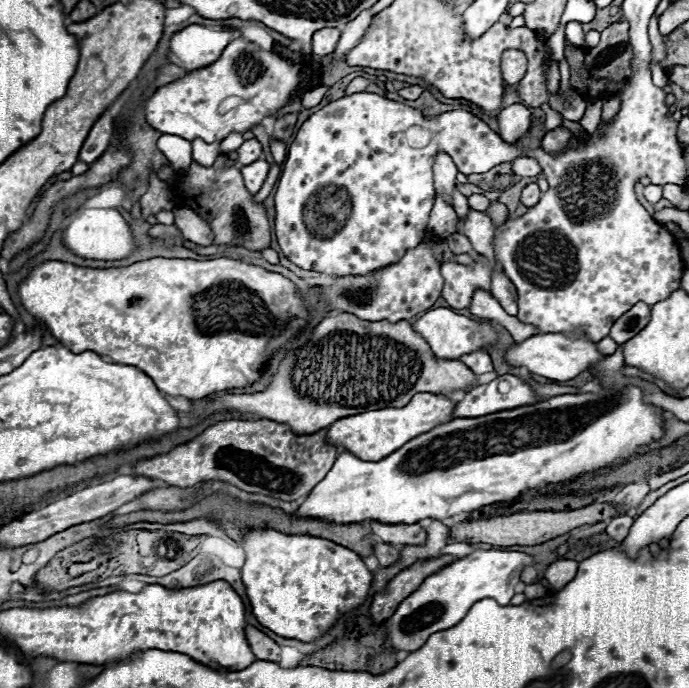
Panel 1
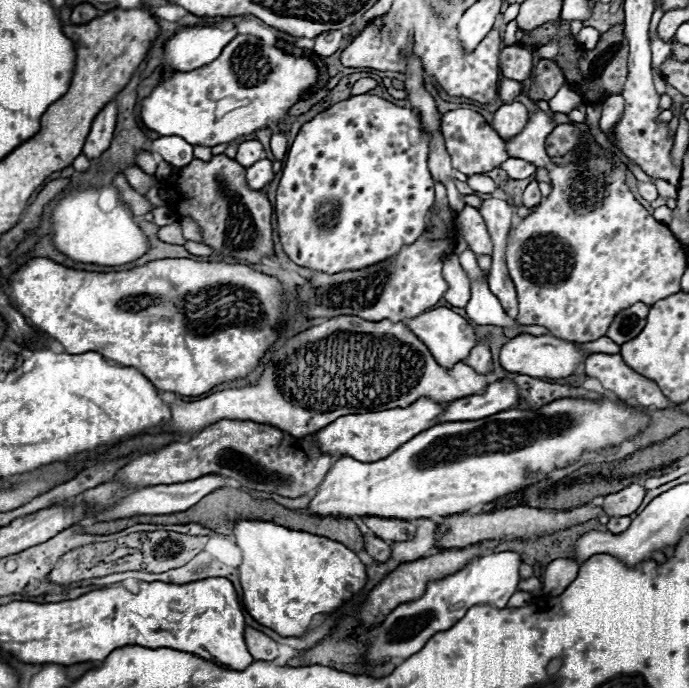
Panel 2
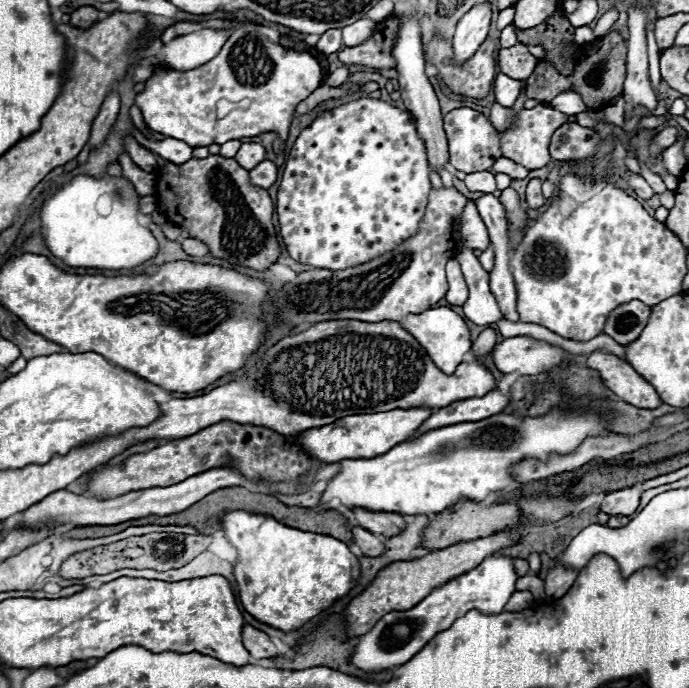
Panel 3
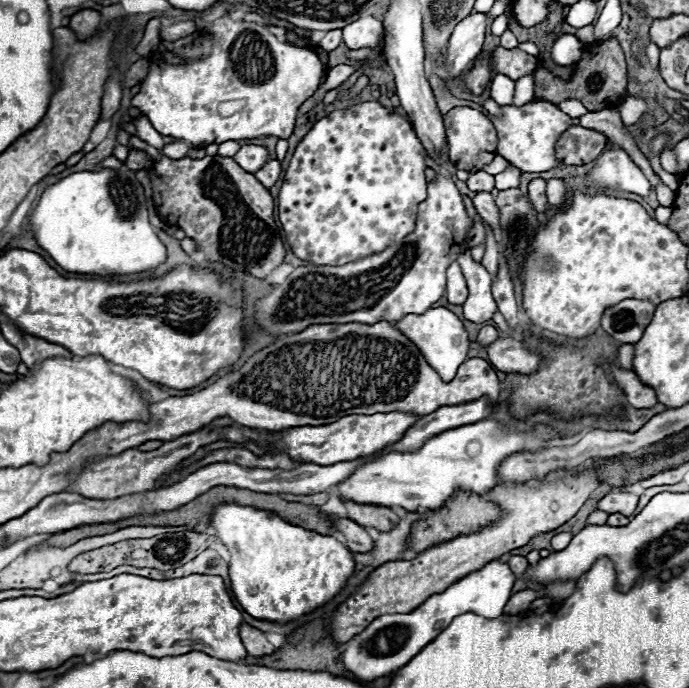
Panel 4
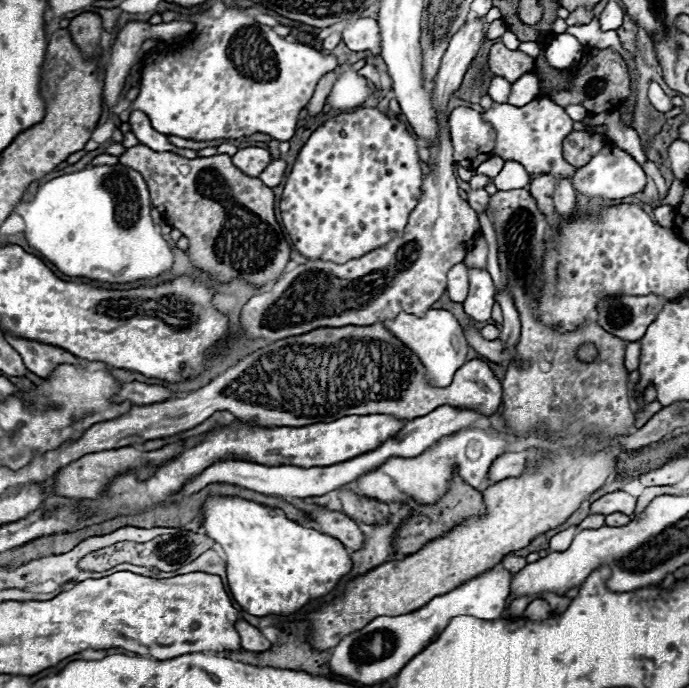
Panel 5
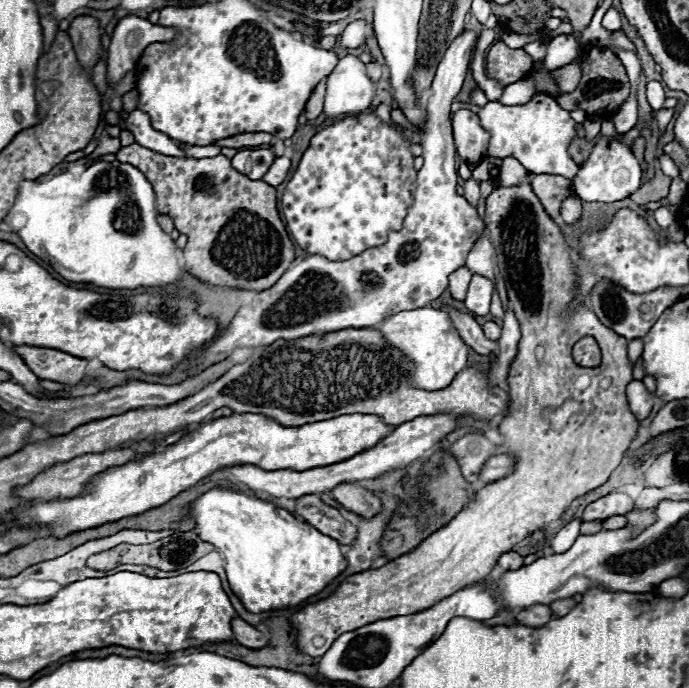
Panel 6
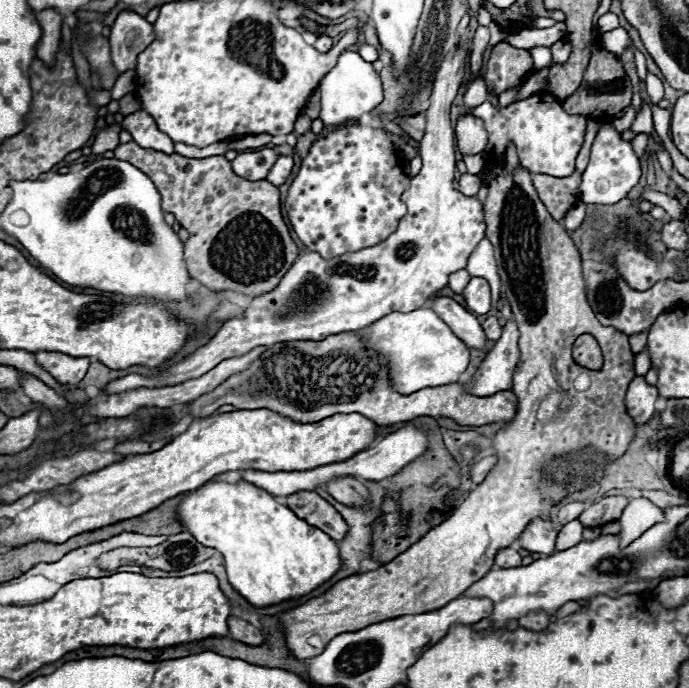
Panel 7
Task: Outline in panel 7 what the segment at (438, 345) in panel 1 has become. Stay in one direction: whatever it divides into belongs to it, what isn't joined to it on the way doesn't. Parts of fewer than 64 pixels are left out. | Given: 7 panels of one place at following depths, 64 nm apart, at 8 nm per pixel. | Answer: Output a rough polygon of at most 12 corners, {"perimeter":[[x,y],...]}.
{"perimeter":[[428,308],[358,334],[398,394],[454,384],[470,348]]}

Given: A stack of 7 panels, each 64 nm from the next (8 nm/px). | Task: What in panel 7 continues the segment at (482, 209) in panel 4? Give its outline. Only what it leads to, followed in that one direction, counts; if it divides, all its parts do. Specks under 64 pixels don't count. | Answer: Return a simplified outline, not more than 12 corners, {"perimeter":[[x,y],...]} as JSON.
{"perimeter":[[460,174],[460,192],[474,196],[482,186],[476,174]]}

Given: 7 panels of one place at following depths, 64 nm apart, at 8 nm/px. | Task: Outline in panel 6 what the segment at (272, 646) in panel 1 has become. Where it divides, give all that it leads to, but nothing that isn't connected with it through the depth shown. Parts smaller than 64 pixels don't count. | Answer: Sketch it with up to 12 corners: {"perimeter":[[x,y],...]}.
{"perimeter":[[238,616],[232,620],[236,642],[264,648],[268,638]]}

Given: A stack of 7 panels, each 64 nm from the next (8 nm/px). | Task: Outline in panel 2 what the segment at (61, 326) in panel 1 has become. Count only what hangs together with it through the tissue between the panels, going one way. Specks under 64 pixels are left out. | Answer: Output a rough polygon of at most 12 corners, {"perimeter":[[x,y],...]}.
{"perimeter":[[226,262],[82,272],[4,292],[70,354],[200,396],[276,342],[282,286]]}

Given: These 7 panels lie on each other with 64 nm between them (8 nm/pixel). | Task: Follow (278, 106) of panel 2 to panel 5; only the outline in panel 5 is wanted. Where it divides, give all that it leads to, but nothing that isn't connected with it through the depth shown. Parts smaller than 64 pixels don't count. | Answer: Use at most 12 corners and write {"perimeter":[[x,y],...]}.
{"perimeter":[[236,4],[142,58],[166,136],[294,136],[332,54]]}

